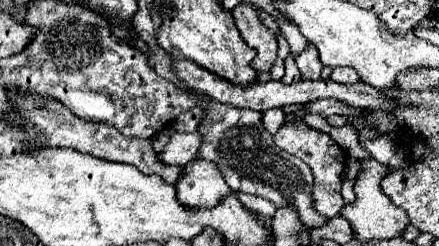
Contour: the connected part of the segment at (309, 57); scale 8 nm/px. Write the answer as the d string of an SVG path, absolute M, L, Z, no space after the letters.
M308 45L298 57L296 57L296 65L302 73L302 79L320 79L320 71L322 71L322 63L320 63L320 57L318 57L318 51Z

